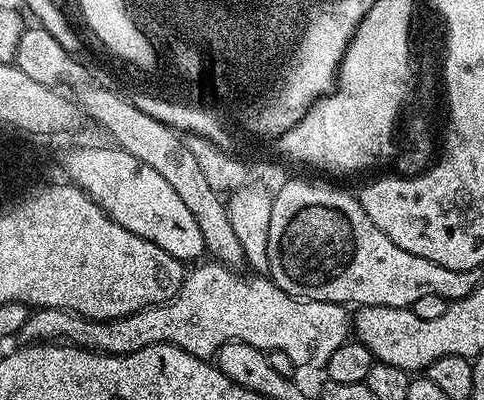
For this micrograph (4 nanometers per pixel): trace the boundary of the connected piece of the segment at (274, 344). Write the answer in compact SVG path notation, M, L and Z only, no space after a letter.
M203 261L195 267L186 272L183 276L183 284L181 289L175 295L174 299L171 299L167 303L159 303L155 307L146 307L141 309L137 313L132 315L126 315L120 319L86 319L84 315L77 315L65 309L57 309L56 307L40 307L38 309L32 310L31 315L25 321L21 335L22 338L27 338L27 341L59 341L62 340L62 335L68 335L70 342L72 344L78 345L80 347L86 347L89 351L102 351L104 355L128 355L133 353L137 349L145 349L151 343L172 343L177 345L181 349L185 349L185 353L193 353L193 357L198 359L210 360L217 353L217 349L221 349L221 345L226 343L232 343L240 339L245 341L249 345L253 345L257 349L262 351L280 351L281 353L286 353L289 356L289 361L295 363L296 368L303 369L303 367L319 367L319 369L326 368L327 362L329 361L329 356L334 353L337 349L337 345L348 342L349 336L353 331L353 319L349 314L348 308L341 303L330 303L329 301L313 301L312 299L296 299L293 295L287 295L282 291L270 277L264 277L259 273L251 273L251 276L246 279L245 276L239 275L238 270L225 267L221 263L214 261Z

